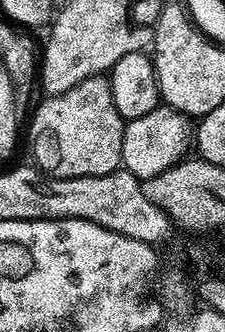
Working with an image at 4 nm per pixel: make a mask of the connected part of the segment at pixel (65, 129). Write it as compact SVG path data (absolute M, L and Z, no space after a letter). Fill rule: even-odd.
M108 76L88 77L75 87L44 99L29 125L36 168L51 177L107 175L119 168L126 122L115 107Z

